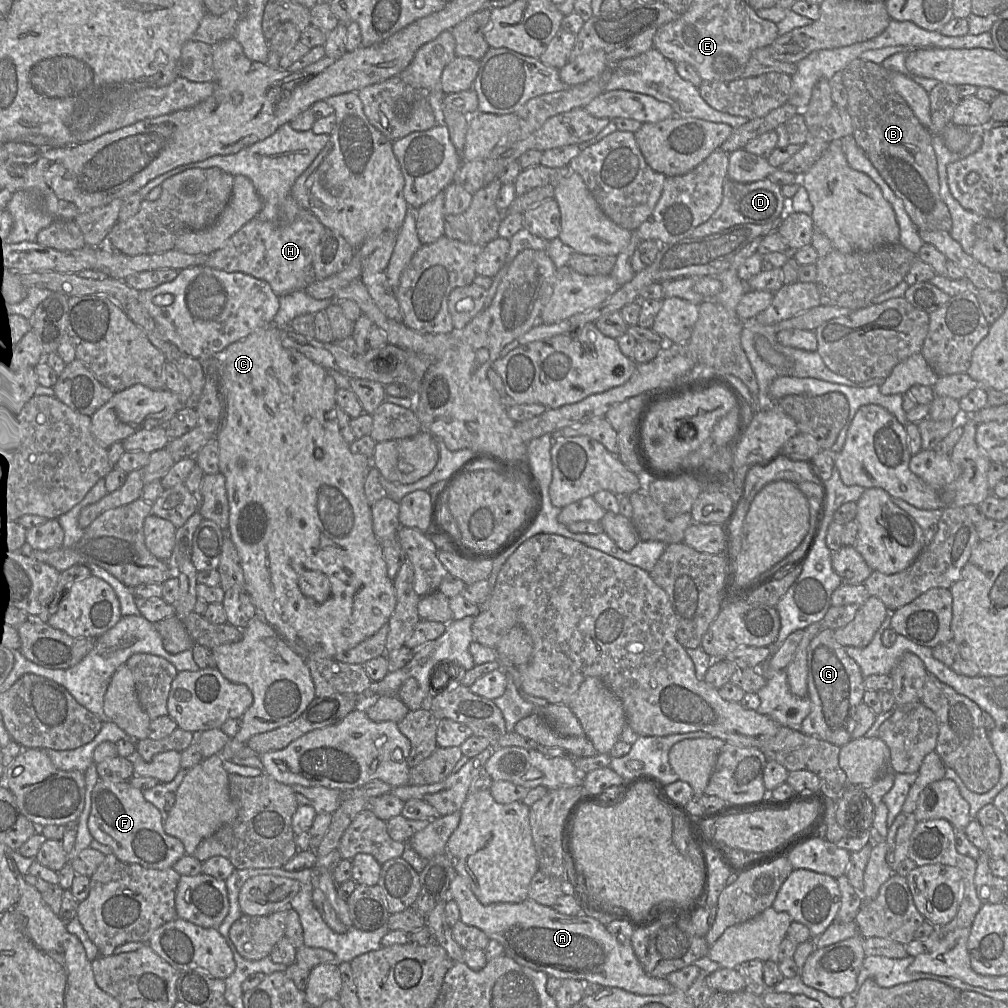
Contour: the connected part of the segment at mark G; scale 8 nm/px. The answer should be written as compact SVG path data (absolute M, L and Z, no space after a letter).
M822 629L808 646L807 684L811 711L802 721L800 731L841 747L851 740L853 716L866 690L859 665L835 641L833 633L834 630Z

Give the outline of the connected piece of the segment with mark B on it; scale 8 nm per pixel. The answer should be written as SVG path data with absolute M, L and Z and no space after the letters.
M855 59L841 71L841 79L848 93L847 110L852 120L853 136L857 144L863 149L867 157L870 159L874 167L878 170L895 195L902 200L905 211L908 213L912 222L918 229L921 230L950 232L952 228L952 219L947 205L940 197L937 159L932 146L932 133L919 122L909 105L895 90L889 79L889 71L886 70L881 64L876 64L867 60Z

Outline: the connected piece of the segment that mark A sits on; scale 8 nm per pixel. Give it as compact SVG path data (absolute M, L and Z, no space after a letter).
M455 874L451 881L448 897L453 899L460 911L460 920L469 926L482 930L490 939L497 940L504 948L504 953L518 964L536 971L543 971L549 976L562 979L585 980L604 987L618 987L638 995L660 995L672 992L672 986L663 977L648 974L638 960L631 944L620 942L607 931L598 920L579 914L569 916L561 914L552 907L544 906L527 898L521 903L494 903L483 905L470 889L467 880Z

